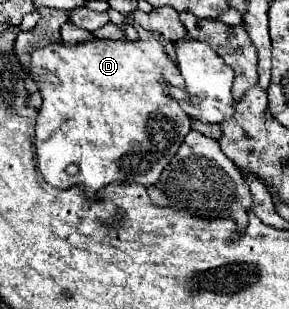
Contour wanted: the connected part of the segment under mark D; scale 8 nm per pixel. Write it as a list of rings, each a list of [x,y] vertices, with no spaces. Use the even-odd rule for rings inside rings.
[[[148,38],[148,40],[86,40],[86,42],[76,42],[76,44],[66,44],[66,42],[54,42],[48,44],[44,48],[38,48],[30,54],[30,74],[34,78],[34,82],[38,84],[38,92],[42,94],[42,108],[38,110],[38,118],[36,118],[36,154],[38,154],[38,168],[44,176],[44,180],[54,186],[54,188],[68,188],[68,186],[81,186],[86,192],[98,192],[100,188],[105,187],[118,180],[124,182],[136,182],[142,186],[150,186],[156,184],[164,166],[170,162],[172,154],[176,154],[176,150],[180,148],[180,142],[184,140],[184,136],[190,132],[190,116],[178,106],[178,102],[168,94],[166,84],[174,84],[180,86],[180,74],[176,74],[176,66],[174,62],[166,56],[162,44],[156,38]],[[68,164],[78,164],[80,166],[80,174],[78,176],[68,176],[66,174],[66,166]]]

